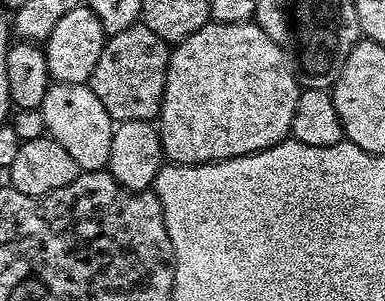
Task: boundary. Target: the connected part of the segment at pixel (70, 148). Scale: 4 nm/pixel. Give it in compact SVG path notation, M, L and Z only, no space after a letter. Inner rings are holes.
M50 82L39 108L48 138L59 141L82 171L104 171L109 166L115 120L103 109L103 101L83 83Z

